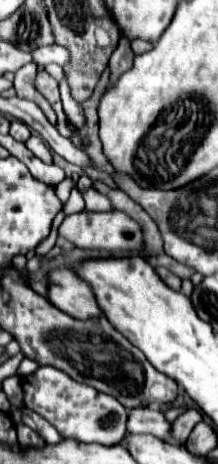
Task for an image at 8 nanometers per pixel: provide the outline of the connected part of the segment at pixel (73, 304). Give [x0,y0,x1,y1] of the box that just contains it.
[48,268,102,320]

